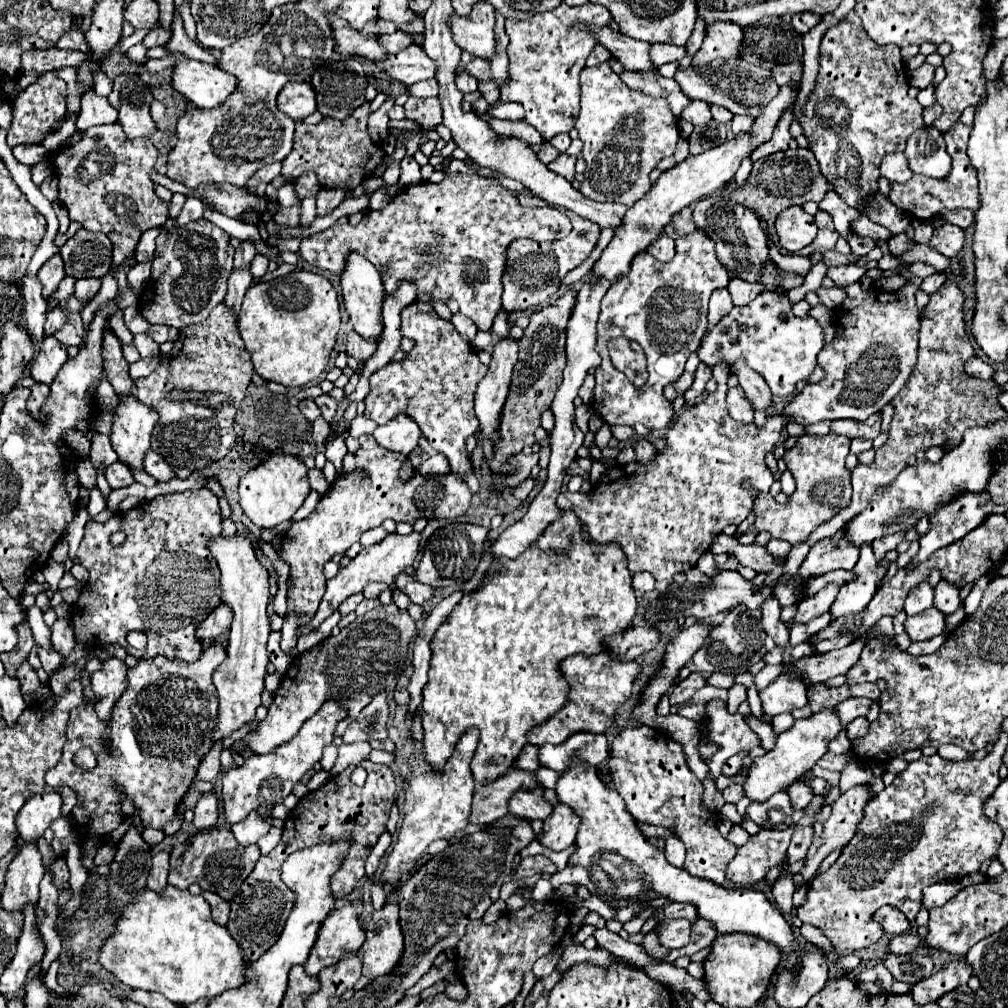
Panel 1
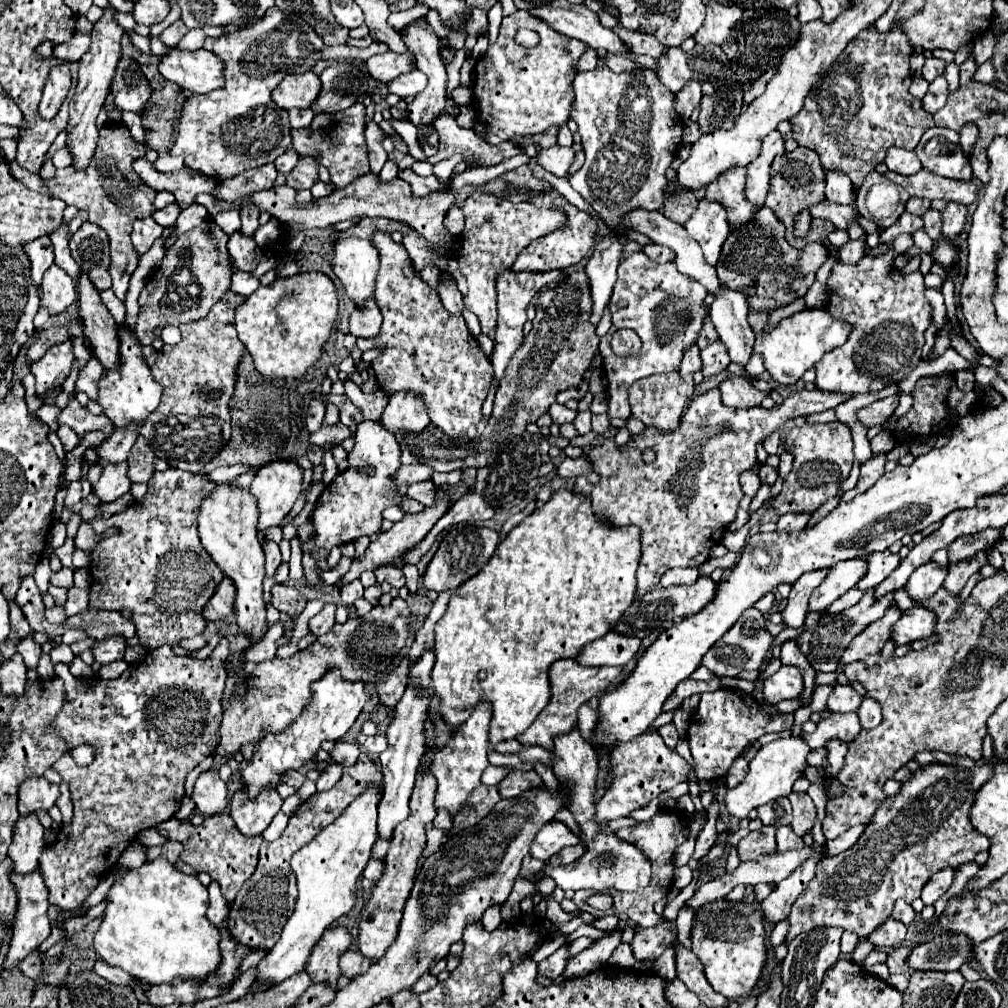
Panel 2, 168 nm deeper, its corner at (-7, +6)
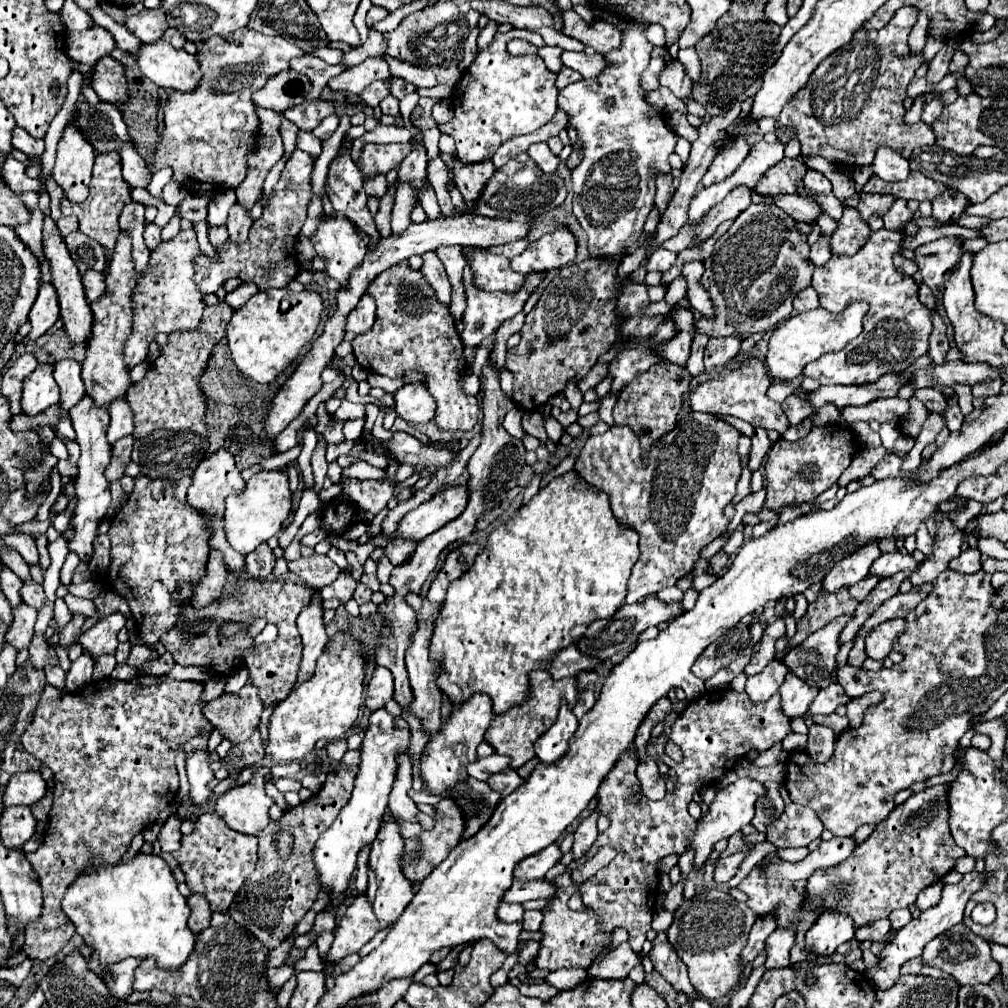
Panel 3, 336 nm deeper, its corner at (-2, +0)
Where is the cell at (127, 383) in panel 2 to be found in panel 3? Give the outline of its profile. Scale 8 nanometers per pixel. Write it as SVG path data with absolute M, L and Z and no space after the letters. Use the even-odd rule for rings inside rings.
M119 234L117 246L111 256L111 266L109 272L105 274L107 282L107 292L105 298L99 298L97 302L91 304L95 322L91 330L91 340L87 346L87 356L83 360L83 372L81 378L87 388L87 396L93 398L93 402L99 408L109 410L109 404L117 398L125 398L127 390L133 386L131 380L131 370L125 364L123 348L125 348L125 338L129 338L129 332L133 332L133 284L135 284L135 274L133 274L133 258L131 258L131 238L127 234Z

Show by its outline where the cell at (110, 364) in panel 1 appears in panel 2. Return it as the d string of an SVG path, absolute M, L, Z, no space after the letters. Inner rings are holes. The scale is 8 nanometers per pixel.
M88 272L78 278L78 302L84 336L94 356L104 368L118 366L118 324L100 300L100 292L90 282Z

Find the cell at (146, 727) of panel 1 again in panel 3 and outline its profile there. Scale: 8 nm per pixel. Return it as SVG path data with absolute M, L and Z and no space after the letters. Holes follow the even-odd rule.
M135 674L133 680L115 680L105 678L99 682L91 682L79 692L63 692L55 686L47 686L33 722L27 732L21 736L21 744L25 750L35 756L39 762L53 770L55 782L55 800L49 812L49 826L45 830L43 844L27 854L27 860L33 864L37 872L37 880L43 888L43 914L39 924L29 924L25 930L25 946L23 950L29 958L47 960L55 956L75 934L73 924L65 912L61 912L61 900L67 892L69 884L81 876L91 866L91 860L97 858L99 864L113 866L121 860L121 856L129 850L131 840L157 822L159 814L171 806L179 788L179 778L175 770L177 748L191 738L209 736L213 726L203 716L205 702L201 694L205 690L203 682L195 680L175 680L167 676L151 676L151 674Z

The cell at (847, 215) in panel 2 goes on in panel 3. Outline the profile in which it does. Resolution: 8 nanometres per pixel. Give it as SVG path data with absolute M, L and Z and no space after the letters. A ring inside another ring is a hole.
M753 192L753 202L765 202L765 204L777 204L781 210L785 210L789 216L793 216L793 220L797 222L817 222L817 218L823 214L823 208L811 200L809 196L797 196L797 194L789 194L781 198L771 198L765 200L761 196L757 196Z

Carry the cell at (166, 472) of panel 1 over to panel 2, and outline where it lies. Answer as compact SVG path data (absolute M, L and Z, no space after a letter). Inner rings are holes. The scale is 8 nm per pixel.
M138 436L136 444L132 446L130 454L128 454L128 478L130 482L146 482L150 480L150 474L154 472L152 464L154 464L154 454L146 442L146 438Z

